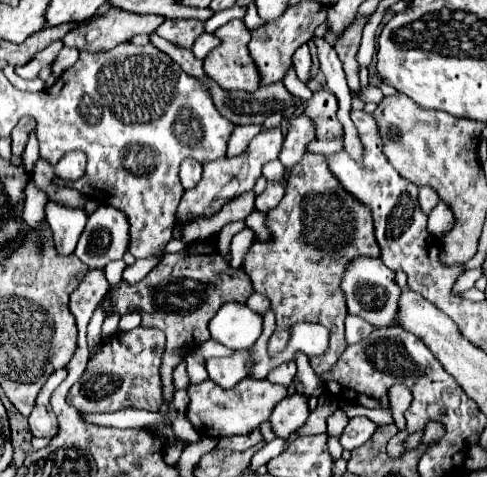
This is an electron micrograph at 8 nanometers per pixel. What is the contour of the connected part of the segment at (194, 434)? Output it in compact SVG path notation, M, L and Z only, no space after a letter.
M178 415L178 417L174 419L172 427L174 427L174 433L178 435L178 439L182 439L182 441L194 443L194 441L198 441L198 439L200 439L198 431L192 427L192 423L186 419L186 415Z

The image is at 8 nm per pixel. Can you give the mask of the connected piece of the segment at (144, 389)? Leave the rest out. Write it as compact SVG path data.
M140 327L128 333L116 333L112 339L104 341L96 357L88 361L84 375L74 383L68 393L68 403L80 413L114 413L128 407L158 411L158 407L162 405L162 353L162 331L150 331Z

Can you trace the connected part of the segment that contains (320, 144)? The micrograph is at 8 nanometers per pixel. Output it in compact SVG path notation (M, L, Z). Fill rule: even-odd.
M314 139L314 143L308 143L306 147L306 153L320 153L320 155L330 155L330 153L336 153L338 149L342 149L342 139L328 139L328 141L322 141L322 139Z

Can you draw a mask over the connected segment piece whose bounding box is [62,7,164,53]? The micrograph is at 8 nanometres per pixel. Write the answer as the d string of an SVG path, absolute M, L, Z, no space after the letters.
M108 7L106 15L98 15L98 19L90 19L76 27L62 39L66 47L74 47L78 51L100 53L110 51L120 43L130 41L140 33L154 33L158 25L164 23L162 15L134 15L126 11L118 11L116 7Z

